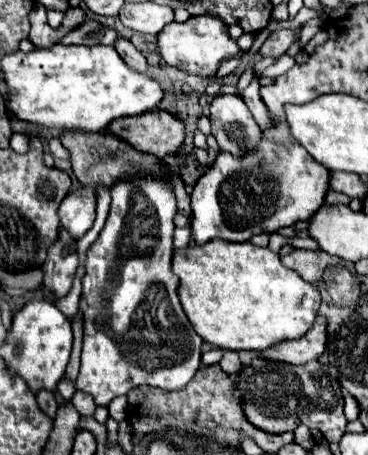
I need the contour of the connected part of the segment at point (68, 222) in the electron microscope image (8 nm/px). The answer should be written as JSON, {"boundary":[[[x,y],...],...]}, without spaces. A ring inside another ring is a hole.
{"boundary":[[[78,188],[62,200],[58,208],[60,224],[66,228],[72,238],[82,238],[94,224],[94,208],[96,208],[96,196],[90,188]]]}

